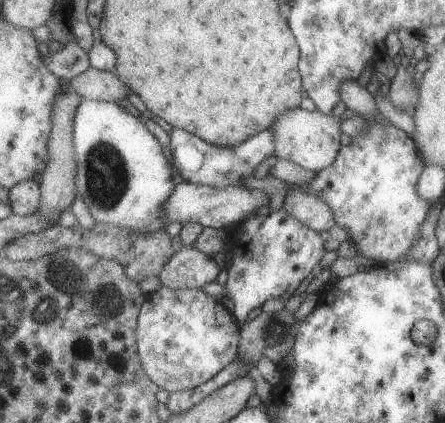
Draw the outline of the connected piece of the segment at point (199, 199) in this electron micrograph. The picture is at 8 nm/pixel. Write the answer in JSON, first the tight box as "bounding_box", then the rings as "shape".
{"bounding_box":[162,181,268,229],"shape":[[[182,181],[174,186],[168,200],[162,204],[162,212],[166,216],[167,223],[179,222],[183,225],[193,222],[200,224],[201,227],[223,229],[244,220],[250,212],[254,212],[254,208],[260,208],[262,204],[268,203],[268,194],[260,190],[252,190],[244,186],[228,186],[228,188],[219,189]]]}

